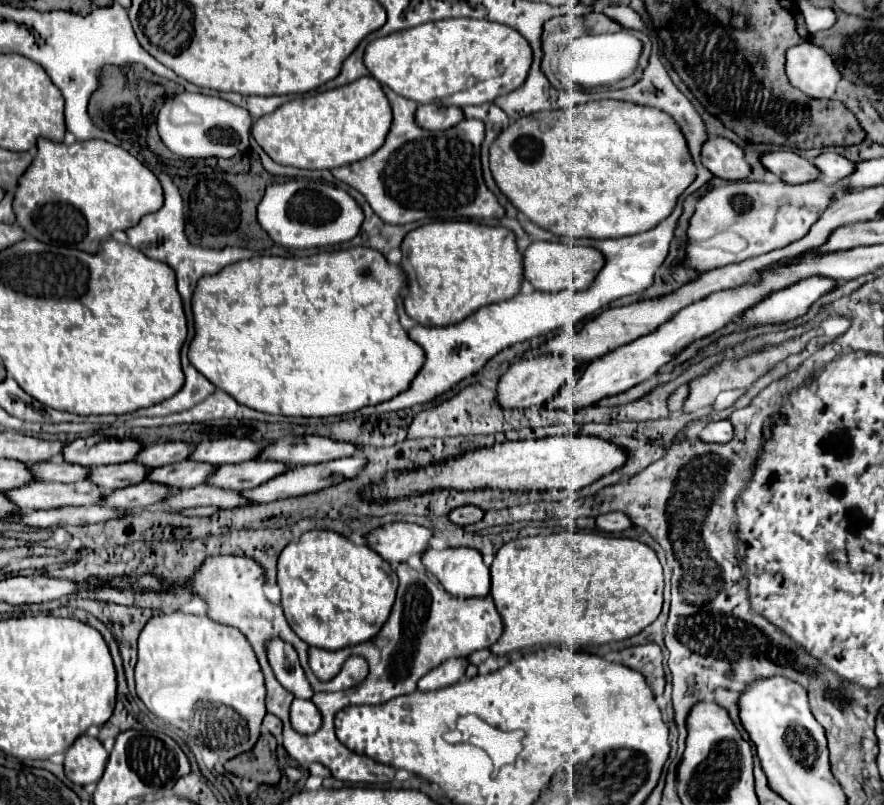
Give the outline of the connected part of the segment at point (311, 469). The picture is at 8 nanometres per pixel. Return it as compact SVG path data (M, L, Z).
M348 456L348 458L338 458L338 460L330 460L330 462L320 462L320 464L292 466L284 474L278 474L278 476L270 478L268 482L252 488L252 490L242 490L240 496L246 498L250 504L266 504L266 502L274 502L280 498L300 496L300 494L322 490L322 488L336 484L336 482L342 482L342 478L350 478L352 474L356 474L360 470L360 466L364 466L364 458L360 458L360 456Z

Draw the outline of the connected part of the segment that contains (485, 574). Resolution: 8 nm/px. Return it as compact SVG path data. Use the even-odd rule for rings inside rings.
M428 548L422 554L422 562L428 572L432 572L444 590L456 598L484 598L490 594L490 570L482 562L482 554L472 548L446 548L434 550Z

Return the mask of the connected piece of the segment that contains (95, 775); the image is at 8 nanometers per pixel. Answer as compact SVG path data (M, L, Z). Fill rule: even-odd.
M91 726L66 752L64 770L66 778L74 784L86 786L90 782L98 782L106 768L109 753L98 739L100 726Z

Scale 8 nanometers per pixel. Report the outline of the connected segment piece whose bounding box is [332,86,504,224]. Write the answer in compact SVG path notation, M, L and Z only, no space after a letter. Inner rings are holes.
M384 86L382 90L392 108L392 126L384 144L374 154L358 162L334 168L334 178L364 194L370 208L386 224L408 224L428 218L502 218L504 208L486 188L480 170L480 144L484 140L484 122L464 120L442 132L422 130L414 122L414 112L418 104L396 98L396 94L388 90L388 86Z

